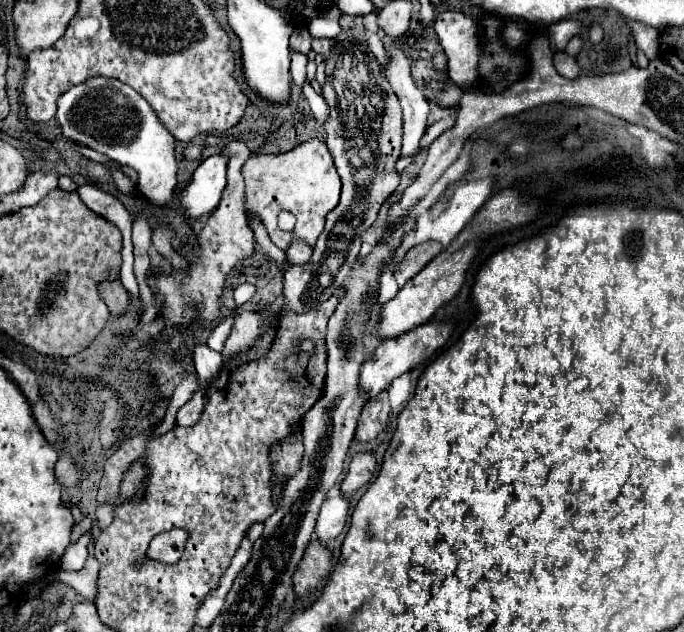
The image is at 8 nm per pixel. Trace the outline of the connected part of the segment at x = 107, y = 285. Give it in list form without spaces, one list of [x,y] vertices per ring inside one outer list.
[[[112,279],[112,281],[100,283],[98,291],[100,291],[100,297],[108,305],[112,315],[122,315],[124,311],[130,311],[130,307],[132,307],[130,293],[124,289],[120,279]]]

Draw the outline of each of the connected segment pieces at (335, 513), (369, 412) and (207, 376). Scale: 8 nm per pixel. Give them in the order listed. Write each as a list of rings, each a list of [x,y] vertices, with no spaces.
[[[342,495],[334,499],[326,499],[316,519],[316,529],[314,529],[316,541],[322,547],[328,547],[330,541],[344,529],[346,517],[348,517],[348,501]]]
[[[384,391],[384,395],[380,395],[380,399],[376,399],[376,403],[368,403],[368,407],[362,409],[362,413],[358,417],[356,439],[358,441],[376,439],[378,433],[382,433],[386,429],[388,415],[390,415],[390,401],[388,401],[388,393]]]
[[[196,345],[192,349],[192,359],[196,363],[200,385],[204,389],[208,389],[222,373],[222,357],[220,357],[220,353],[212,351],[206,345]]]

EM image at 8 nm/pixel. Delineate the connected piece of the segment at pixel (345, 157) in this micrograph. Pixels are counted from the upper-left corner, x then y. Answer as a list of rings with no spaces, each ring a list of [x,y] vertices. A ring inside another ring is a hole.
[[[362,27],[340,31],[336,39],[338,45],[326,61],[326,85],[322,87],[322,95],[330,105],[326,145],[342,179],[340,203],[328,213],[324,231],[314,245],[310,261],[300,267],[288,263],[286,253],[268,239],[268,233],[260,223],[250,223],[254,239],[264,255],[282,267],[284,311],[312,311],[326,299],[326,293],[334,293],[344,283],[344,277],[360,251],[360,231],[368,229],[376,221],[378,209],[398,187],[398,173],[394,171],[402,145],[402,107],[398,97],[386,75],[380,71],[376,57],[368,51],[368,39]]]

